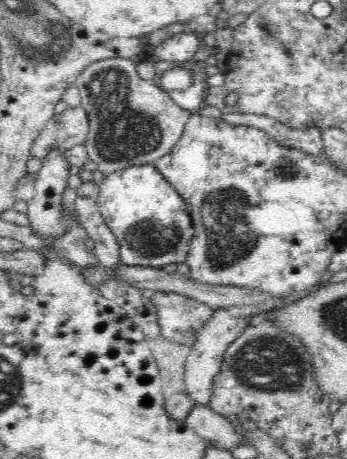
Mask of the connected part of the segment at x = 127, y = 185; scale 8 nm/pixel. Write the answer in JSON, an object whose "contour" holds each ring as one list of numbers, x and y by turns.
{"contour":[[154,163,125,167,104,177,96,197,104,222,119,243,120,259,130,266,162,268,168,263,182,263,190,251,194,226,188,204,168,180,156,169]]}

